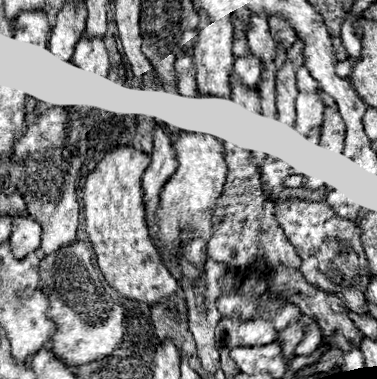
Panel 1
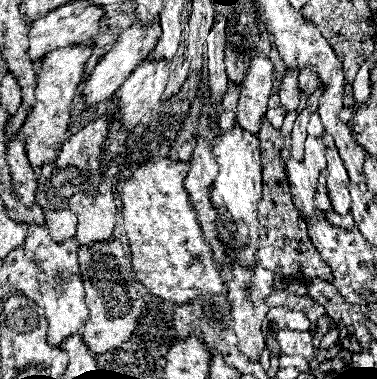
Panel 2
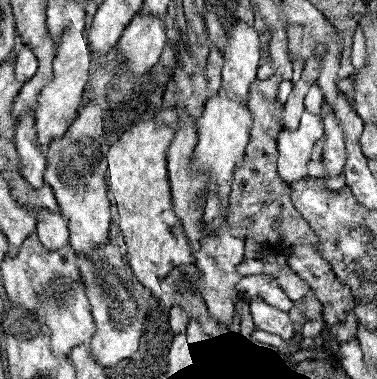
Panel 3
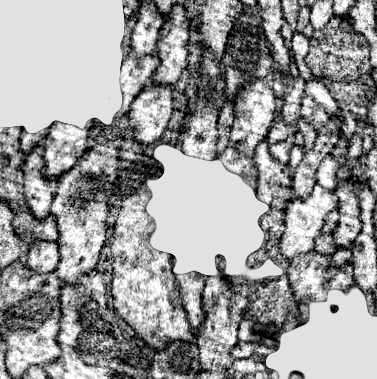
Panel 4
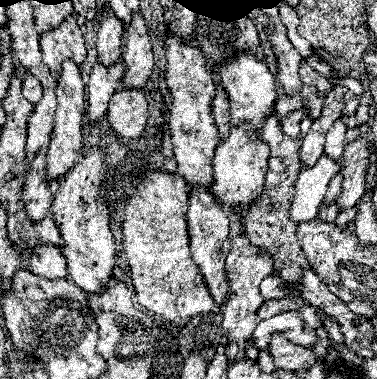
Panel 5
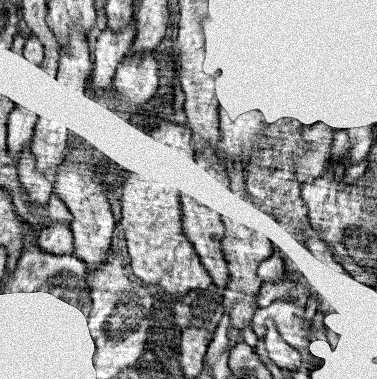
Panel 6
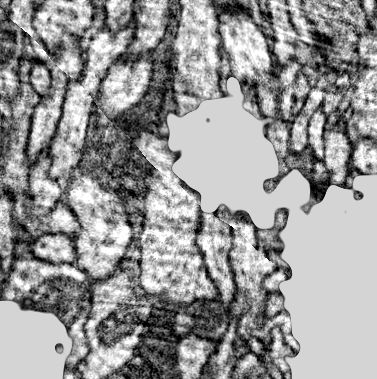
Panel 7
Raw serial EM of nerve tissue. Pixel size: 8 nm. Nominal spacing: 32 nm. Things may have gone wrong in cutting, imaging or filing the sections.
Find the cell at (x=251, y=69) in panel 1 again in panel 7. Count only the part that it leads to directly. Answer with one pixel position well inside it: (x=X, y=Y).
(x=288, y=97)

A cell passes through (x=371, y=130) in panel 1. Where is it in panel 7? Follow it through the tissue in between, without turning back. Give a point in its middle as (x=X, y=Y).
(x=368, y=160)

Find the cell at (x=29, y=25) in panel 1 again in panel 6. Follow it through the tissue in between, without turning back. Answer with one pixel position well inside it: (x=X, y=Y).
(x=49, y=145)

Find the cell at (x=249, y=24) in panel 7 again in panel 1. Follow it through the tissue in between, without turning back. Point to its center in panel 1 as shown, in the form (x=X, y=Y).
(x=213, y=51)

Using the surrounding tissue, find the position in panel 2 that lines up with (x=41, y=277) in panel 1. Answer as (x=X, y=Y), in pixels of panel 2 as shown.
(x=77, y=262)

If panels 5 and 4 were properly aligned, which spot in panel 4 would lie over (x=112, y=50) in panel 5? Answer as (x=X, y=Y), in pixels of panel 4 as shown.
(x=147, y=45)

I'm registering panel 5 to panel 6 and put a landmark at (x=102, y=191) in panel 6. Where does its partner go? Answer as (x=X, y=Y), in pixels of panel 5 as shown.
(x=103, y=214)

